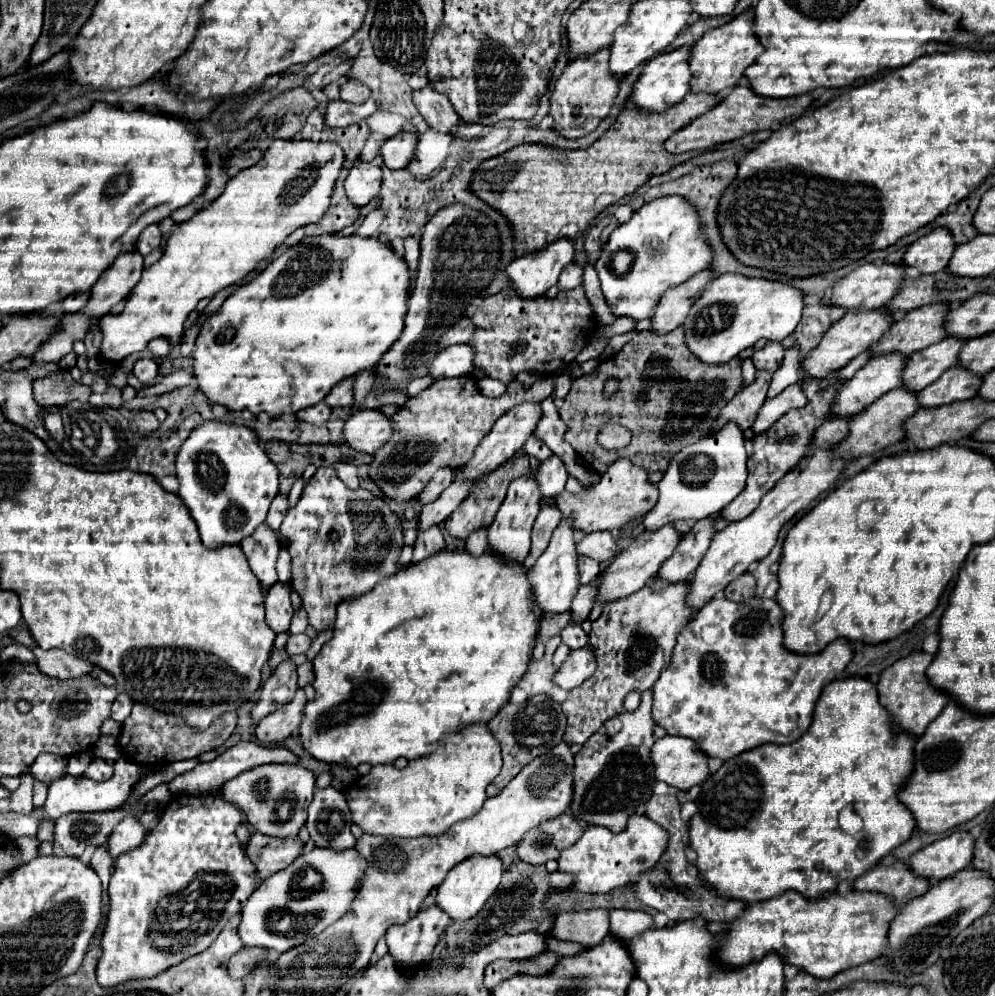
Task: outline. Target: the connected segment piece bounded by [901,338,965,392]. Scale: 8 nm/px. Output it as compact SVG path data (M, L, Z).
M943 338L941 342L931 344L915 352L913 356L909 356L909 360L905 362L903 374L901 374L903 388L911 392L919 392L931 382L935 382L947 368L957 364L959 348L963 344L965 340Z

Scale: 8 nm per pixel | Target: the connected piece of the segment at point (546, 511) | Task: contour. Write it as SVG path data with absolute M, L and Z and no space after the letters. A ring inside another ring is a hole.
M545 504L533 524L533 544L531 544L529 560L537 560L541 556L559 522L561 522L561 512L555 508L555 504Z

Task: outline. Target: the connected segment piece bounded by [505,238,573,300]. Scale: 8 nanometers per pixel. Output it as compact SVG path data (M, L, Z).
M561 238L543 250L515 258L505 268L505 274L517 296L533 300L535 296L545 296L545 292L557 284L561 270L571 262L573 242Z

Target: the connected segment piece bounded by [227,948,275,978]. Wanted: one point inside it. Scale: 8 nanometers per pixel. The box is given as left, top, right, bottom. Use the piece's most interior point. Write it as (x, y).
(241, 963)

